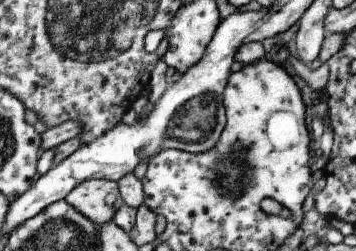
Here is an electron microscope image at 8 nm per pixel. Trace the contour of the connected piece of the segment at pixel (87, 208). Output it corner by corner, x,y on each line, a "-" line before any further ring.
106,179
81,182
64,200
98,227
113,220
124,204
118,182

